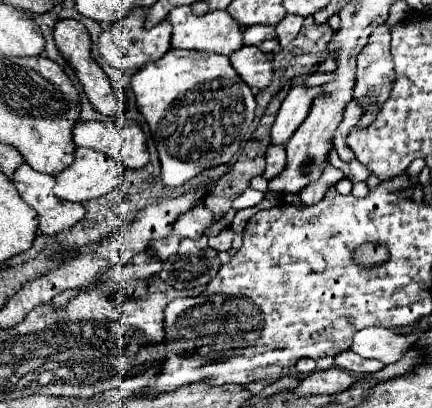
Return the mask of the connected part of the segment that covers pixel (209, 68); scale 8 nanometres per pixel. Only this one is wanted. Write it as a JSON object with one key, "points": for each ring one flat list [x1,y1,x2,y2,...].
{"points":[[170,49,164,59,148,63,132,77,132,91,136,105,152,129,152,137,162,161,164,185,184,185,198,173,210,167,228,165,250,139,250,125,254,121,256,99,252,89,236,75,230,59,216,53]]}

